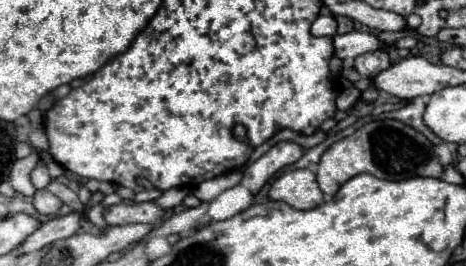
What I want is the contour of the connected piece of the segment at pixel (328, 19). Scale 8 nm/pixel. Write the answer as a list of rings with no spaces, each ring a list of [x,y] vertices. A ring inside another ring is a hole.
[[[318,16],[314,22],[312,22],[312,28],[310,32],[314,36],[334,36],[336,34],[336,22],[332,16]]]

